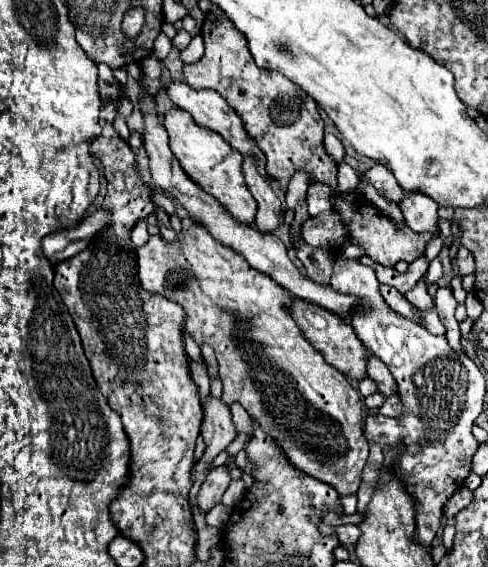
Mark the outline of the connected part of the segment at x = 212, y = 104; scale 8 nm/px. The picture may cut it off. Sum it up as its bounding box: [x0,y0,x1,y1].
[165,82,267,176]

